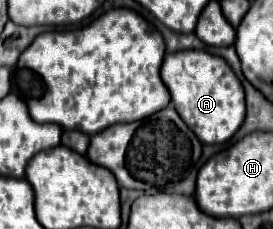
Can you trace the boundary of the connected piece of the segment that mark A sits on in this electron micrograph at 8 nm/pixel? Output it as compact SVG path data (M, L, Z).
M177 51L165 55L161 65L161 79L171 93L171 101L177 113L191 125L191 131L203 143L229 141L245 119L245 93L225 59L209 55L205 51Z

